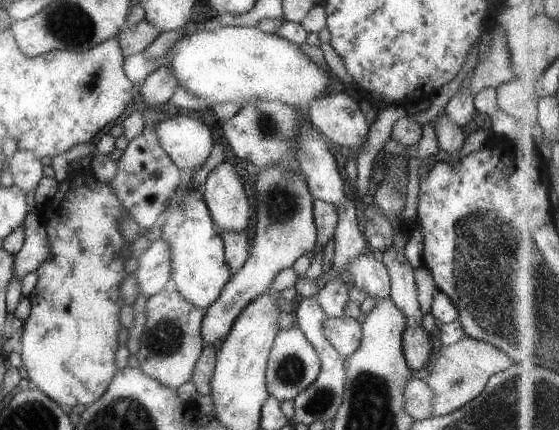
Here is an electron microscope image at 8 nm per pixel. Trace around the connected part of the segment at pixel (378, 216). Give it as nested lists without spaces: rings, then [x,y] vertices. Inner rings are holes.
[[[372,204],[359,208],[356,218],[360,231],[371,248],[383,253],[392,245],[392,226],[387,217]]]

